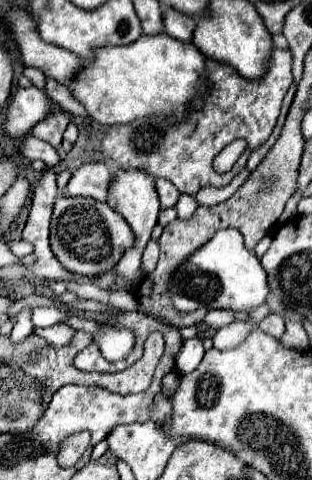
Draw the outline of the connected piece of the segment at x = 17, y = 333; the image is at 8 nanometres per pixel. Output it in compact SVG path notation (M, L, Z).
M24 309L24 311L20 311L18 317L16 317L16 325L14 325L12 333L10 333L10 339L12 339L12 343L20 343L20 341L24 341L30 333L32 333L32 321L30 321L30 315L28 315L28 309Z

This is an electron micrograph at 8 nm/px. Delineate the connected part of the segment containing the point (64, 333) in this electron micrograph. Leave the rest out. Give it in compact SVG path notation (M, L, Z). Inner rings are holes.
M54 325L54 327L48 327L48 329L34 329L34 333L42 339L46 339L52 347L66 347L70 345L72 337L74 337L74 329L70 327L62 327L62 325Z

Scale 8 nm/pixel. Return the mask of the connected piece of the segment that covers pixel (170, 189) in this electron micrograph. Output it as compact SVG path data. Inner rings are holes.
M156 179L156 191L158 191L158 197L160 197L160 205L162 209L168 209L168 207L174 207L178 203L178 189L166 181L166 179Z

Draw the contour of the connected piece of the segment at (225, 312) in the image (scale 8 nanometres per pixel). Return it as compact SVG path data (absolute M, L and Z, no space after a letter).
M212 309L212 311L208 311L208 315L206 315L204 321L212 329L220 329L220 327L232 323L234 319L236 319L236 313L232 309Z

